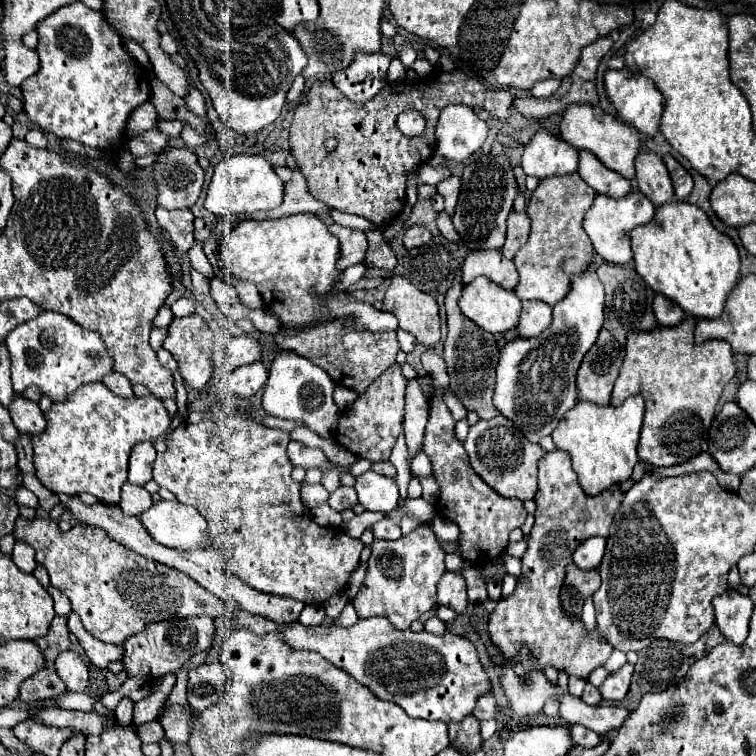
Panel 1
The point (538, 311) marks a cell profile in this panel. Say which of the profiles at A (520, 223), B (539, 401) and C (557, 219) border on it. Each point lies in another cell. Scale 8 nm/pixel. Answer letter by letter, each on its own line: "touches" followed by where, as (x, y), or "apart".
A: apart
B: touches (543, 330)
C: touches (539, 300)

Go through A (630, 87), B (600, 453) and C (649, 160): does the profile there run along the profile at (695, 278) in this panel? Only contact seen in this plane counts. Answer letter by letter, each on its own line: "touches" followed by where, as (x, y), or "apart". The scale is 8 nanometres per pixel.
A: apart
B: apart
C: touches (666, 203)

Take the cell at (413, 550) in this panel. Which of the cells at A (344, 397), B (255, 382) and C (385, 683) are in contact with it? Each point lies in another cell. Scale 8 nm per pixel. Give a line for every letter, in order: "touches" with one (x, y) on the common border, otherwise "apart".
A: apart
B: apart
C: touches (387, 619)

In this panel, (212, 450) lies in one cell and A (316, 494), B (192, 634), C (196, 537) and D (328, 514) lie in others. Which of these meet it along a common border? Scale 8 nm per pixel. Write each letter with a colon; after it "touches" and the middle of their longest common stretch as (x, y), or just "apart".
A: touches (301, 499)
B: apart
C: touches (201, 515)
D: touches (319, 523)

